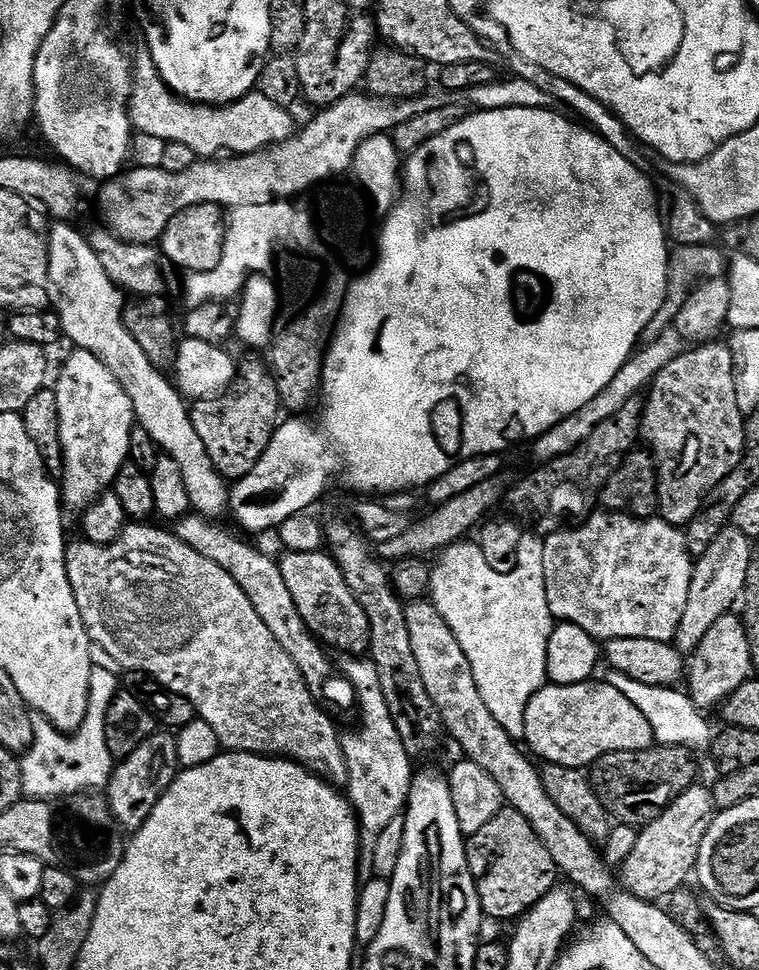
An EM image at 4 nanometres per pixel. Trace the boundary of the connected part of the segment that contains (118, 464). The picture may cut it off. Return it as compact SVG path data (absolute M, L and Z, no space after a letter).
M79 350L73 351L73 356L64 364L64 369L60 372L60 377L57 378L56 384L54 380L54 391L58 398L58 418L60 419L60 445L64 451L64 467L62 469L62 500L65 505L68 504L72 508L84 510L89 505L95 503L105 490L113 487L118 470L122 470L124 464L129 463L128 451L130 450L130 434L132 429L137 427L136 415L134 414L134 402L130 402L130 394L126 394L126 390L122 386L122 382L118 382L118 378L98 359L94 354L82 352Z

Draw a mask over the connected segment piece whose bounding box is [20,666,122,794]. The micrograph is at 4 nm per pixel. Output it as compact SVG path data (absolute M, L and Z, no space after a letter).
M96 666L92 669L86 718L78 731L71 734L62 733L43 716L33 715L32 725L36 737L20 760L20 769L25 781L48 780L52 788L72 788L68 790L83 790L88 794L95 793L107 785L112 777L114 761L106 746L106 714L110 702L114 702L117 692L122 688L121 677L116 677L111 672L113 669L108 668Z

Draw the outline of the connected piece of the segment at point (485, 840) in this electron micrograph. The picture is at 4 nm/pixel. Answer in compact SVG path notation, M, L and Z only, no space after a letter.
M501 807L500 812L494 814L494 818L490 818L482 830L478 830L478 834L467 837L466 847L470 874L489 921L515 921L557 887L558 873L554 858L550 858L550 850L542 846L542 838L534 834L534 826L530 826L530 822L526 822L518 810Z

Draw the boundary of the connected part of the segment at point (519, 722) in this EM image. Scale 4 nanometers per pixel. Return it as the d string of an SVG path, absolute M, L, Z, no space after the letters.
M525 534L518 546L518 566L514 566L510 574L498 574L498 570L490 570L479 543L468 543L452 544L443 549L438 556L440 561L431 565L430 602L438 610L438 614L446 618L446 626L454 630L458 646L462 646L462 654L466 654L470 662L474 682L478 682L482 702L490 706L490 714L494 714L502 730L506 730L508 736L520 742L524 739L527 704L548 680L548 650L554 617L550 602L546 602L544 541L535 534Z

